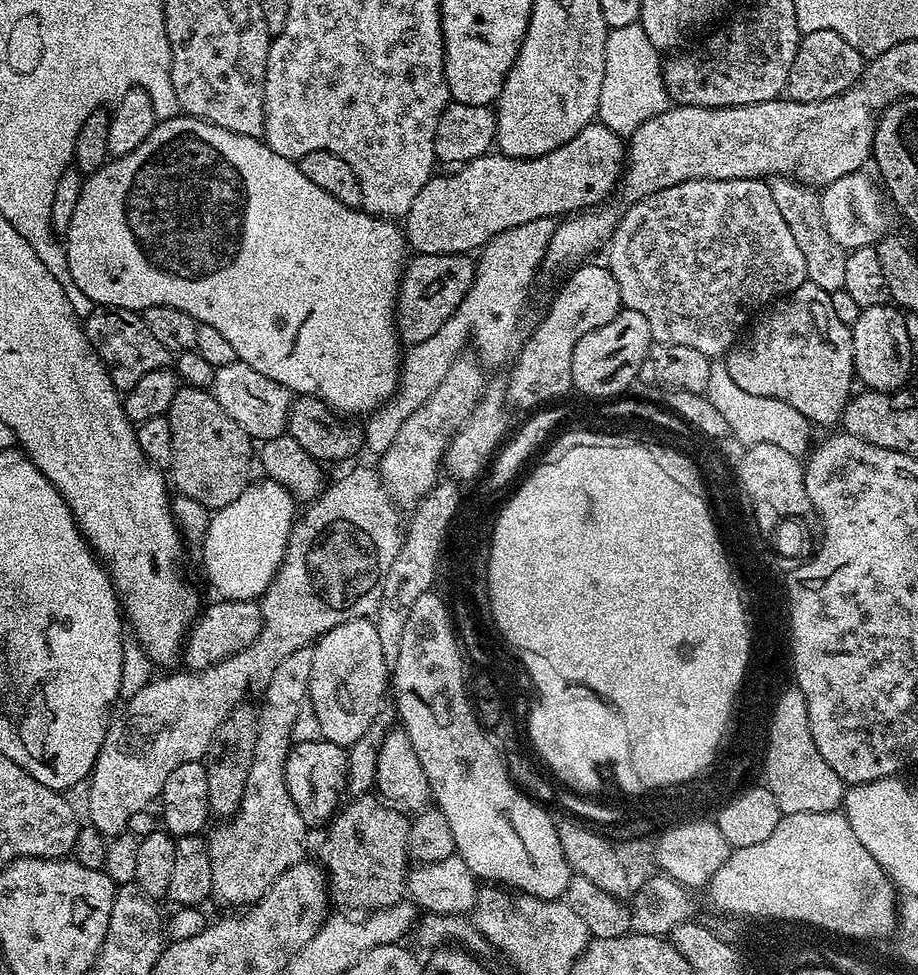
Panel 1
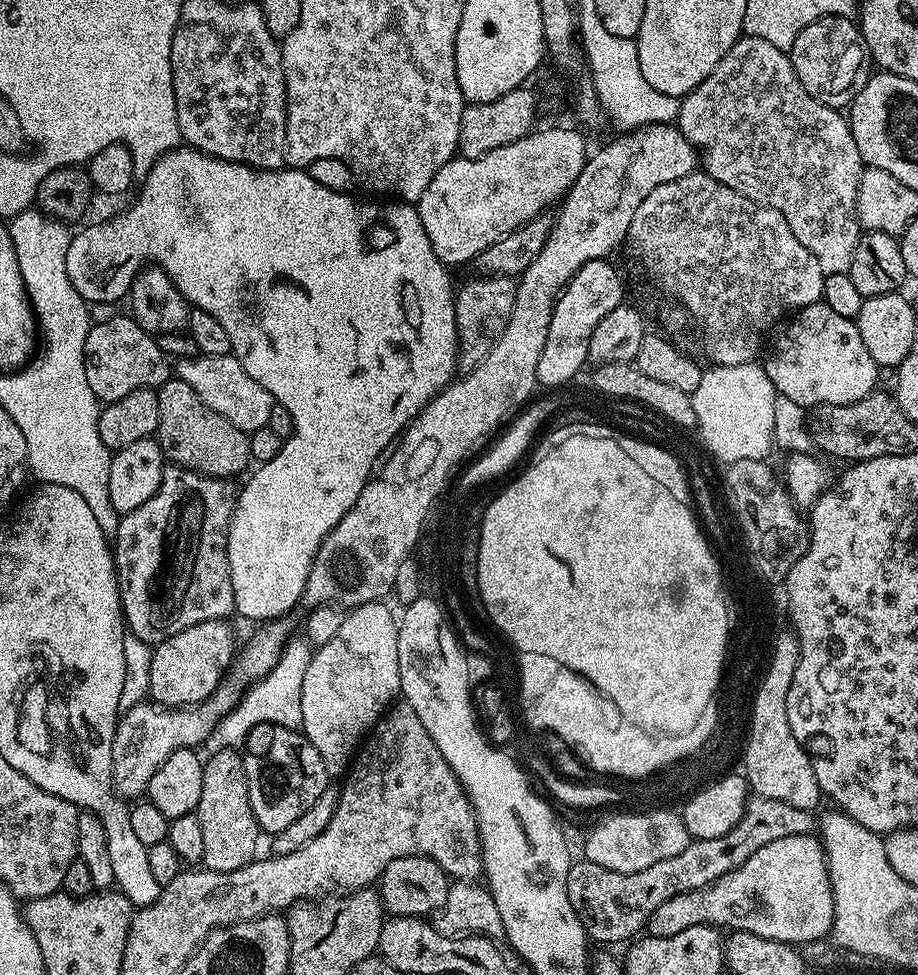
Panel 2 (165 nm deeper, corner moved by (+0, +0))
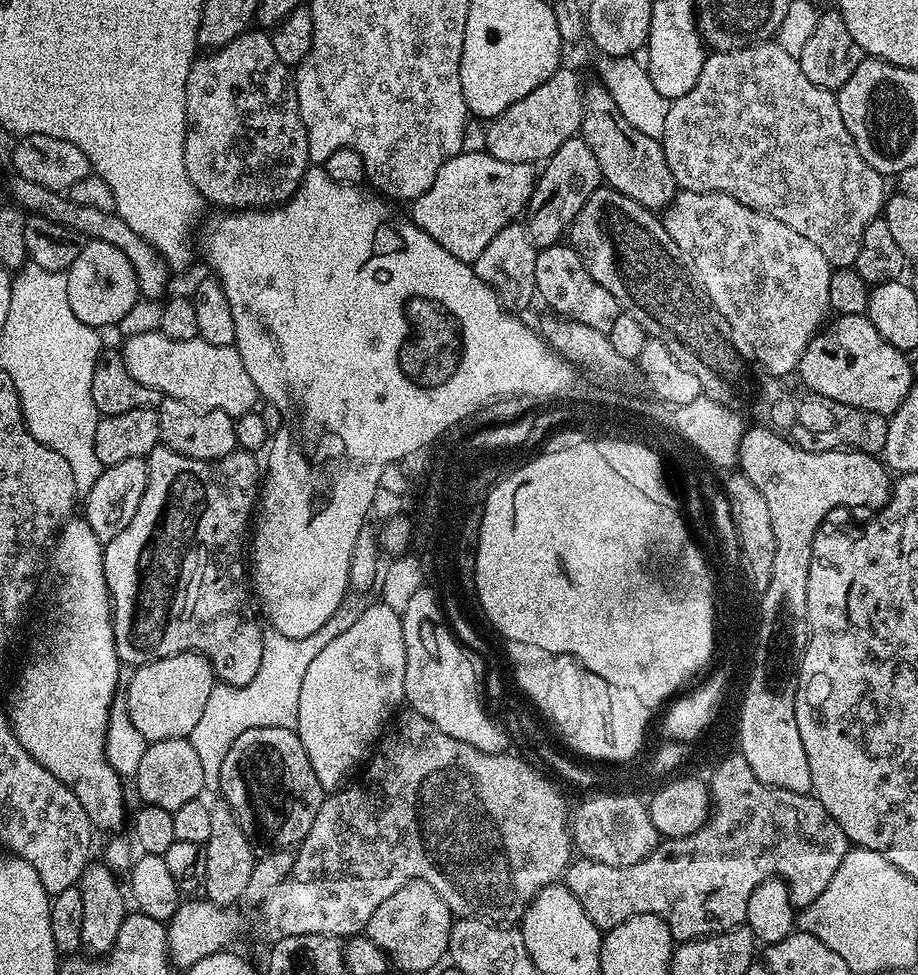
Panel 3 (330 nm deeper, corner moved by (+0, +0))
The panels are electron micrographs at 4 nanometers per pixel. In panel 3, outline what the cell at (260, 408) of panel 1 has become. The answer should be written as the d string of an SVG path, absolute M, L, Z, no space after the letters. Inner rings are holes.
M151 330L152 332L136 332L128 341L124 344L124 352L122 351L122 359L126 370L132 375L132 377L139 382L144 388L153 388L160 392L161 397L169 400L180 400L184 404L191 404L194 408L217 408L222 410L226 415L233 418L253 411L257 407L256 400L258 401L258 393L254 382L250 382L250 374L246 374L246 366L242 366L242 358L238 354L238 350L235 346L210 346L210 342L206 342L202 339L194 340L175 340L174 338L166 338L166 334L162 334L158 330Z

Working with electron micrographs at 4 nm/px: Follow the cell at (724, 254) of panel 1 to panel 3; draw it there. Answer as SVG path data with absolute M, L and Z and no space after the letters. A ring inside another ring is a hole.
M677 191L663 209L662 219L670 238L674 238L674 246L688 252L699 279L707 285L706 299L715 315L728 323L727 331L736 351L753 365L761 364L769 377L785 378L791 372L793 375L800 367L806 346L821 331L824 315L830 312L830 274L834 269L822 250L818 250L814 242L802 238L798 230L790 230L786 222L778 222L778 218L754 210L721 192Z

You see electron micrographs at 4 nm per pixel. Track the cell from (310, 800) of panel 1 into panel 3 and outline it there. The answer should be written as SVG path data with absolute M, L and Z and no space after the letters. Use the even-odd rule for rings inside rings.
M251 728L238 734L234 746L230 746L230 754L226 754L226 758L222 762L218 787L220 787L221 794L224 795L221 796L223 803L227 804L229 810L232 811L234 818L248 839L252 842L261 840L262 843L268 844L264 846L272 850L291 849L293 846L299 845L300 841L306 838L306 834L310 834L310 826L314 826L314 818L318 818L318 810L326 795L324 787L318 782L318 778L314 778L314 768L310 766L310 758L306 758L306 750L302 746L300 737L291 728Z

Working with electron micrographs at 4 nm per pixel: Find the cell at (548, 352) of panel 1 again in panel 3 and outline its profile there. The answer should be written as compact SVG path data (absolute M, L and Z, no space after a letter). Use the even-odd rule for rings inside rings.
M567 242L551 244L536 253L534 262L534 282L537 293L549 304L551 311L566 320L580 322L582 326L594 326L594 330L608 332L614 326L614 318L621 314L620 303L610 294L610 290L598 286L584 265L584 259Z

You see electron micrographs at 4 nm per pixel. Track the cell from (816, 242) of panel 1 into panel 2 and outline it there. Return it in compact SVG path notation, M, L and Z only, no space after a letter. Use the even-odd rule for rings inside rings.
M741 35L721 61L714 66L713 72L696 89L680 100L678 127L680 133L696 147L703 171L713 176L718 182L722 182L722 186L730 186L730 190L750 198L754 203L766 204L778 210L778 214L786 218L786 226L794 230L794 238L798 238L798 242L802 242L802 246L806 246L806 250L810 250L810 254L818 258L818 266L822 266L825 276L839 272L848 273L850 262L854 262L854 246L858 246L862 235L860 220L856 216L856 199L858 198L858 182L865 165L861 161L858 142L854 142L852 125L846 119L845 113L826 106L818 102L818 98L810 98L810 94L806 94L806 86L798 82L798 74L794 74L792 58L788 52L778 50L778 46L770 46L770 42L762 42L762 38Z

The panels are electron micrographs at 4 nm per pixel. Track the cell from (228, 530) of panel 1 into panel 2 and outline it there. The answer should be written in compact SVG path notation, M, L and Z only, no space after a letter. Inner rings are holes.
M177 146L160 156L158 162L154 162L141 184L144 185L140 188L140 197L125 212L118 213L109 224L96 224L93 228L84 228L73 235L70 250L66 250L66 274L70 274L74 290L78 290L78 294L82 294L82 298L89 305L96 306L112 304L115 300L123 301L141 268L155 266L162 269L172 279L174 286L178 286L178 290L187 298L192 308L201 308L206 310L206 314L214 314L214 318L218 318L230 338L232 355L238 362L242 362L242 370L246 370L246 374L250 374L250 378L254 378L254 382L258 382L262 390L271 394L275 403L290 410L292 435L281 443L274 458L255 469L257 472L245 482L244 488L242 484L228 527L228 561L230 582L234 582L236 612L248 620L256 620L255 622L278 620L287 617L287 612L296 603L299 605L303 601L306 578L310 578L310 570L320 543L324 541L326 534L330 534L330 530L334 530L334 526L338 526L338 522L342 522L350 506L358 502L358 494L362 494L362 490L372 479L374 469L385 455L386 449L443 388L453 383L457 375L460 347L456 325L456 298L454 286L452 288L452 276L448 273L451 271L449 265L443 264L438 254L434 254L434 246L430 246L430 238L426 238L426 226L422 226L419 207L400 202L400 212L392 216L392 232L376 232L376 220L372 220L376 212L372 212L372 202L360 205L358 201L351 200L353 197L347 192L326 190L326 186L318 186L318 182L314 182L314 178L310 178L307 171L299 168L285 166L277 168L275 172L266 172L245 164L207 156L197 148ZM396 240L400 240L400 252L392 252L392 248L396 248Z

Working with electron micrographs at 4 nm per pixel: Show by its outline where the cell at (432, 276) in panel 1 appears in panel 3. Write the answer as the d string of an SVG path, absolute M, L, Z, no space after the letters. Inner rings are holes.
M580 134L562 142L562 146L558 146L558 150L554 150L554 154L543 161L542 171L537 175L526 209L526 227L537 249L549 248L551 244L559 244L565 239L578 210L586 206L586 198L590 198L590 194L594 194L601 184L598 161Z

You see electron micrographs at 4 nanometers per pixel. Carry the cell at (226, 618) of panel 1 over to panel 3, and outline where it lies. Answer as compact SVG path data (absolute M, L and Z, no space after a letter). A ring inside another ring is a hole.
M183 652L139 665L133 672L136 673L129 678L128 689L123 689L122 697L138 733L148 742L191 737L214 687L214 673L207 658L199 652Z

